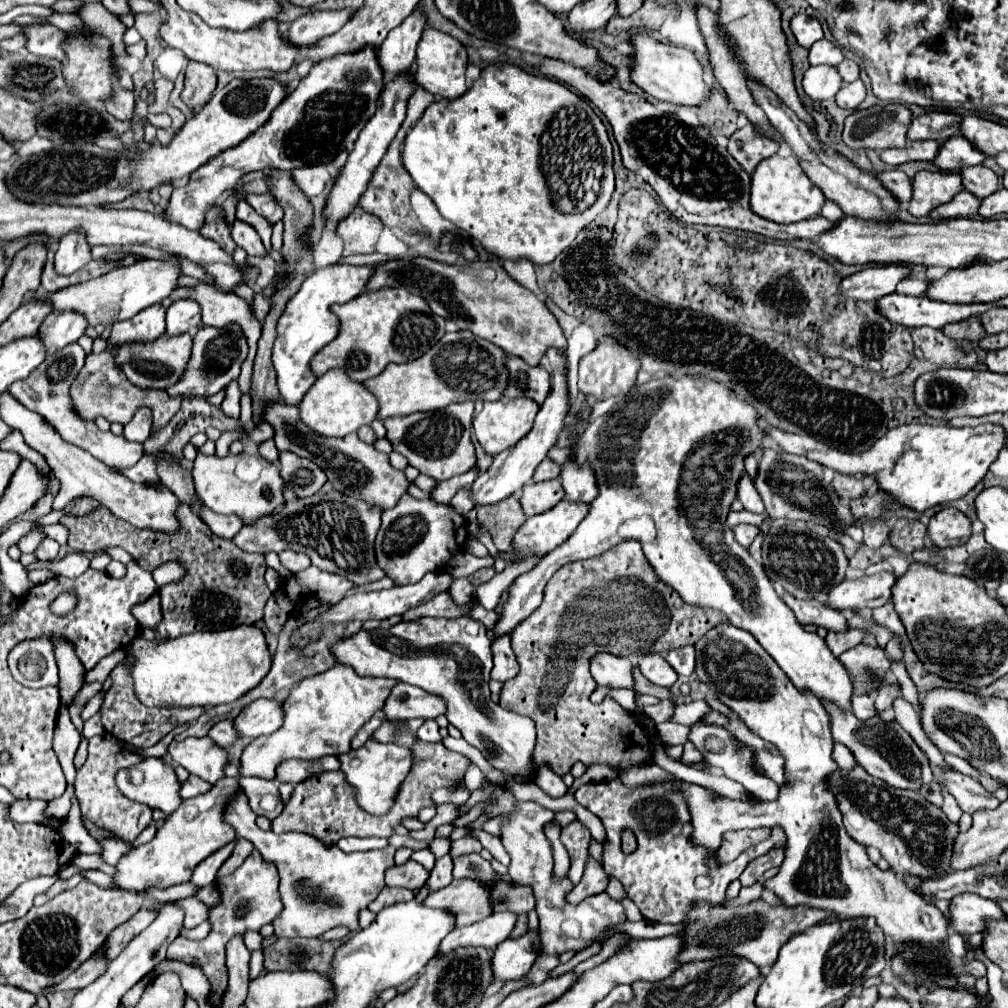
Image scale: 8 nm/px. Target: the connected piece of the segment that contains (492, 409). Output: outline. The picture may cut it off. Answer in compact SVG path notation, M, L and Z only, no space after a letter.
M500 398L496 402L484 402L484 410L474 416L476 438L488 454L496 456L502 450L514 446L522 436L526 436L532 430L536 412L538 412L538 404L532 404L532 400L528 400L528 398L516 398L516 400Z

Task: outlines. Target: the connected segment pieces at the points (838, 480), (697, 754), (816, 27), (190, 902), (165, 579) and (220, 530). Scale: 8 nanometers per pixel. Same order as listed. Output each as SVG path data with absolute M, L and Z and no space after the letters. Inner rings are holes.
M842 472L834 474L832 486L836 488L836 494L844 500L852 500L852 498L860 498L866 494L866 490L874 484L876 480L872 480L872 476L844 476Z
M687 741L683 747L683 755L680 758L679 762L682 762L684 765L689 765L691 763L698 763L702 761L703 755L702 753L695 748L695 746Z
M806 14L794 16L792 22L790 22L790 28L792 28L798 44L804 46L804 48L810 48L814 42L824 38L824 30L822 30L820 20L812 18L812 16L806 16Z
M184 898L184 900L178 900L176 904L184 908L184 927L186 928L198 926L208 916L208 908L204 908L204 904L196 898Z
M167 562L156 568L152 572L152 577L158 587L161 588L165 584L180 580L185 573L186 569L181 564L178 564L178 562Z
M208 510L208 526L214 534L220 534L222 538L234 538L234 534L242 528L242 522L238 516L220 516Z

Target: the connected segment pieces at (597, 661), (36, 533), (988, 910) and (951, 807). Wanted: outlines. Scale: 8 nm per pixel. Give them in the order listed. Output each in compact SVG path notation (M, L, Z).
M598 652L596 656L592 656L592 662L590 662L592 678L602 686L634 688L630 670L632 670L630 658L620 658L620 656L608 654L608 652L606 654Z
M32 528L26 536L20 538L18 548L20 548L22 554L26 554L26 552L34 552L34 550L38 548L38 544L40 544L44 538L46 538L46 534L42 532L42 528Z
M960 894L952 898L950 904L952 926L960 934L974 934L984 930L984 922L988 920L1004 920L1004 910L992 902L984 900L976 894Z
M942 788L942 796L944 796L944 804L942 804L942 810L946 812L948 818L952 818L952 822L958 822L960 816L962 816L962 808L958 806L958 802L950 796L948 788Z

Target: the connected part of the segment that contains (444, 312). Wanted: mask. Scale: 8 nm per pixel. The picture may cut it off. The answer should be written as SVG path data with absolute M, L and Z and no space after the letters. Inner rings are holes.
M408 258L388 260L372 266L372 278L366 290L402 286L408 292L416 292L428 300L428 306L438 316L454 320L460 330L472 330L474 336L490 340L500 346L506 354L524 358L530 366L536 366L550 346L566 348L566 338L558 326L554 314L536 298L534 292L524 288L498 262L478 260L472 264L442 264L432 258Z

